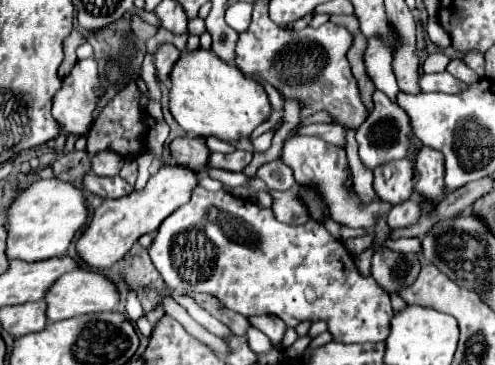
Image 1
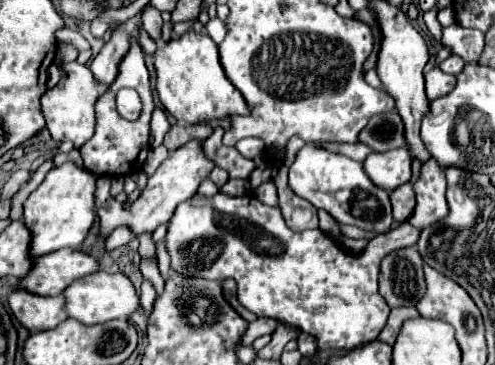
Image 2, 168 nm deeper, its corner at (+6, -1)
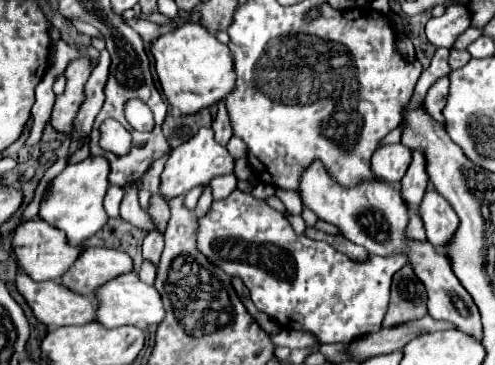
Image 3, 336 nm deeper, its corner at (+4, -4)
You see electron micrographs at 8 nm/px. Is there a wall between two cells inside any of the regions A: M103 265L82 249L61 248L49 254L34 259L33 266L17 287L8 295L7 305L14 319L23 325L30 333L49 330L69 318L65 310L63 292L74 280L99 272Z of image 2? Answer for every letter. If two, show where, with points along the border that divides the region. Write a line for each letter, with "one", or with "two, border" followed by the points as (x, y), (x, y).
A: two, border (17, 287), (23, 287), (40, 295), (61, 295)

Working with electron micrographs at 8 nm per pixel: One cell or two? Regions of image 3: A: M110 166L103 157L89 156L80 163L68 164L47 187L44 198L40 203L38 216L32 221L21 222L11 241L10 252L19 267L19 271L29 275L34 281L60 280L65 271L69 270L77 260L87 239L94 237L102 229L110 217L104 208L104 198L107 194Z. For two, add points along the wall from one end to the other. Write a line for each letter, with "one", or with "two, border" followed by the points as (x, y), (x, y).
A: two, border (37, 217), (58, 229), (71, 245), (81, 248)

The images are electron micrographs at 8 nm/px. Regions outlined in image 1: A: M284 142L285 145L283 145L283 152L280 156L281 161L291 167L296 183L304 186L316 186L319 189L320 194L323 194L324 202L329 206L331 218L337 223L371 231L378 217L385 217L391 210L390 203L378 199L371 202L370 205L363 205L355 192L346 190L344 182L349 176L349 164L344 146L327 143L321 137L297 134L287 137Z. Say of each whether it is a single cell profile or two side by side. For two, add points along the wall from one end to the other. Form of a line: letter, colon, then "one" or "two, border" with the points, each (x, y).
A: one

